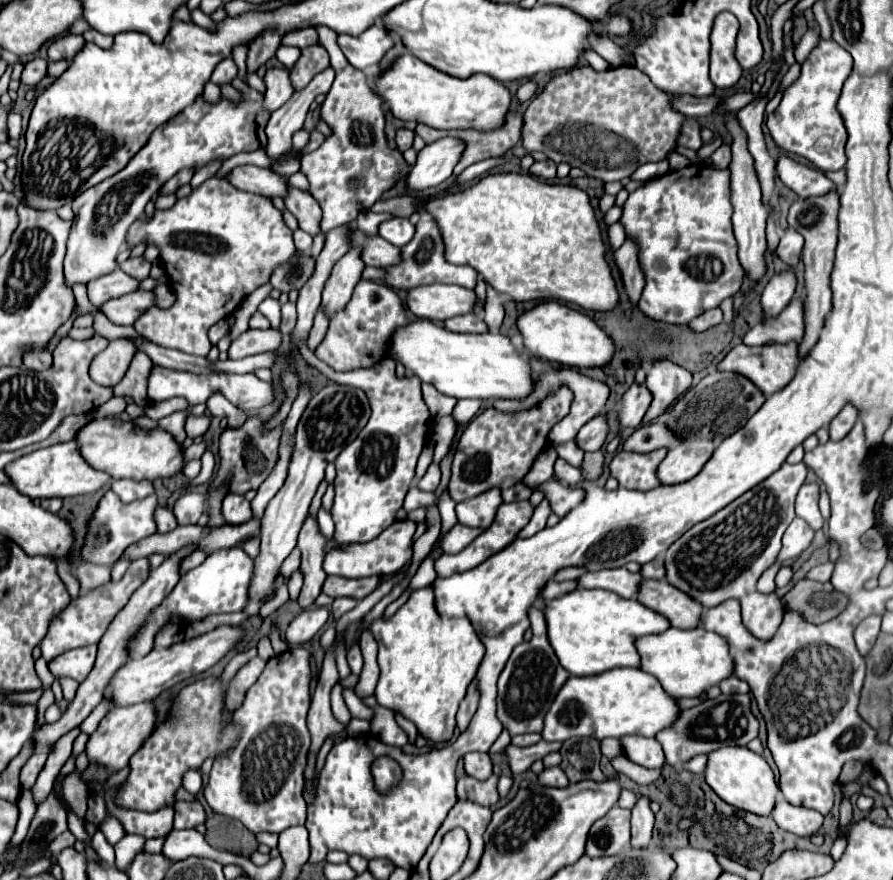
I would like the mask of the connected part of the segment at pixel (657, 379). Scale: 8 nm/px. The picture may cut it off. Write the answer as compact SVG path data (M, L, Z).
M668 359L654 361L646 373L646 387L654 393L654 401L646 411L644 423L652 421L658 415L664 415L670 409L670 405L676 401L676 397L682 395L682 391L688 391L690 385L692 385L692 375L684 367Z

